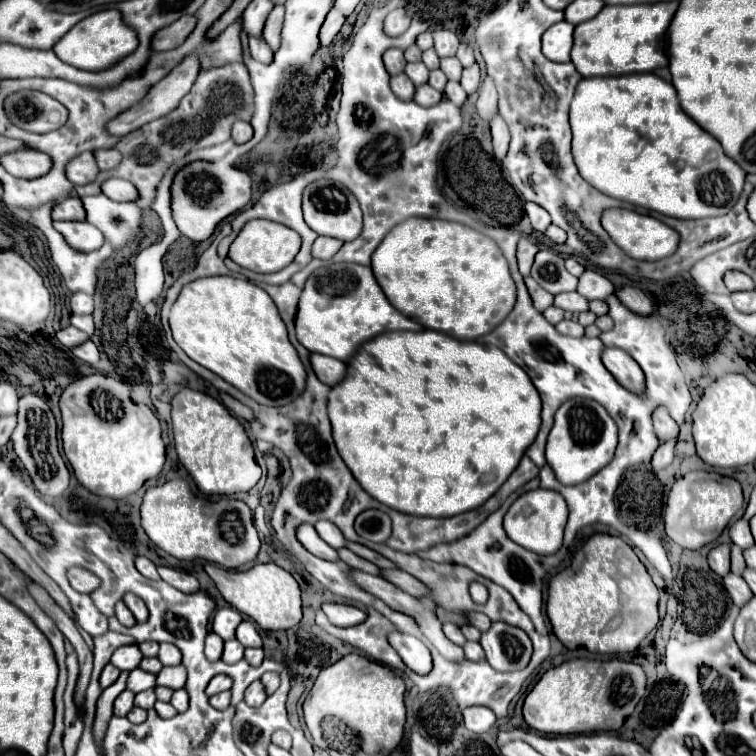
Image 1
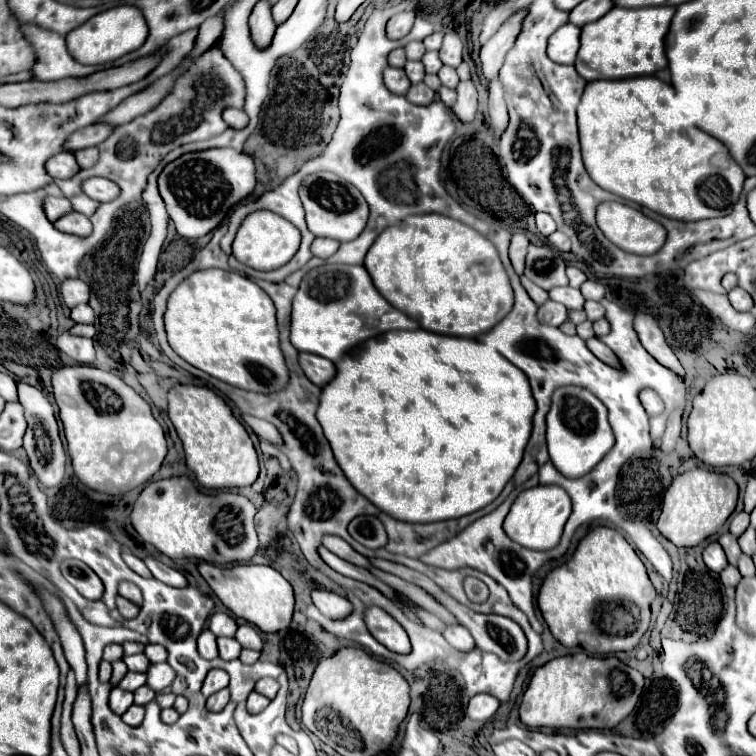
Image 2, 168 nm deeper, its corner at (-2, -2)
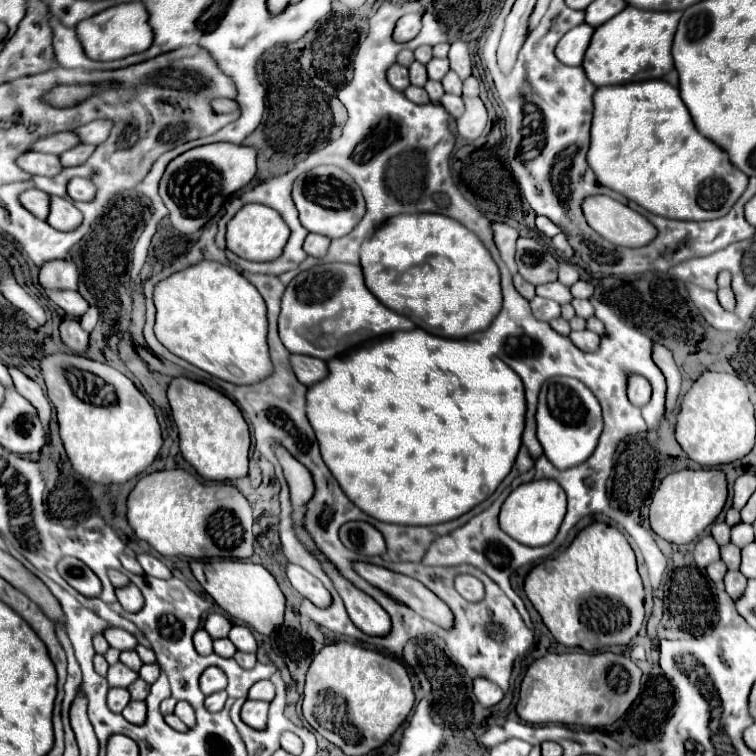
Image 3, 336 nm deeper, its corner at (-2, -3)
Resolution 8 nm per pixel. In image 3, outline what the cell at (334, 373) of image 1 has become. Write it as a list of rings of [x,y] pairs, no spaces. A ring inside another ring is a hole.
[[[289,356],[289,364],[291,370],[295,372],[297,380],[305,386],[313,386],[315,382],[323,380],[327,376],[327,364],[319,358],[311,358],[311,356]]]

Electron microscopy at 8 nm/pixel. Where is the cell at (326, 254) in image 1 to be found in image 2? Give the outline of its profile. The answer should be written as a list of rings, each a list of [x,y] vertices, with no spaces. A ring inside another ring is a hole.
[[[315,239],[311,245],[311,253],[319,259],[329,259],[337,249],[339,249],[339,241],[335,239]]]

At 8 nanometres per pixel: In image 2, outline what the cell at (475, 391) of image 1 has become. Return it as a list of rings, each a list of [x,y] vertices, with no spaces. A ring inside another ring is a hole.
[[[425,329],[387,331],[383,335],[377,335],[361,343],[351,353],[343,355],[343,359],[337,363],[335,379],[323,387],[321,403],[317,409],[317,419],[325,431],[325,437],[331,443],[335,459],[339,467],[343,469],[343,473],[347,475],[347,479],[351,481],[351,485],[387,515],[399,521],[409,521],[409,523],[431,523],[431,521],[457,519],[457,517],[463,517],[467,513],[479,511],[485,505],[489,505],[503,491],[505,483],[513,477],[515,469],[521,463],[523,449],[533,431],[533,415],[535,415],[535,399],[531,395],[527,377],[513,363],[507,363],[507,359],[503,359],[499,351],[475,339],[437,335]]]

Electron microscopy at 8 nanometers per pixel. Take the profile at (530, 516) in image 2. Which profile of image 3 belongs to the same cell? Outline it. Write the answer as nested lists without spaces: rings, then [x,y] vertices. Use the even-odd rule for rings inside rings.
[[[551,478],[531,480],[531,482],[517,486],[507,496],[507,500],[501,506],[499,526],[503,532],[511,534],[517,542],[521,542],[525,546],[545,546],[557,536],[557,530],[565,516],[565,506],[567,506],[565,492],[555,480],[551,480]]]

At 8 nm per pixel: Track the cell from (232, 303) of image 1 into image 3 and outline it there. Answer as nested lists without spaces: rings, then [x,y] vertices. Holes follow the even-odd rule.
[[[201,260],[161,280],[153,290],[153,302],[157,310],[155,336],[175,356],[231,384],[255,384],[271,374],[267,350],[267,308],[257,288],[235,268],[213,260]]]

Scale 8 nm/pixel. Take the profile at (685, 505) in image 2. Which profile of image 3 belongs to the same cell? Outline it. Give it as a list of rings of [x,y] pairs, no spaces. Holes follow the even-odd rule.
[[[681,470],[671,472],[663,478],[655,490],[649,506],[651,530],[671,544],[693,542],[699,532],[703,532],[717,514],[723,510],[727,500],[727,480],[721,470]]]

